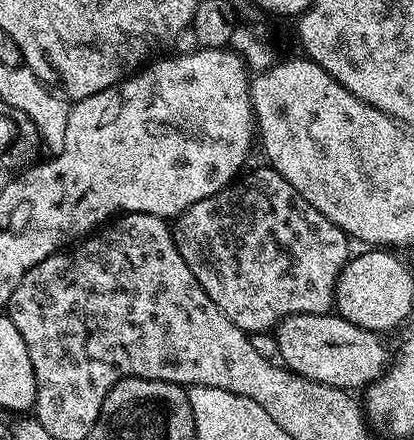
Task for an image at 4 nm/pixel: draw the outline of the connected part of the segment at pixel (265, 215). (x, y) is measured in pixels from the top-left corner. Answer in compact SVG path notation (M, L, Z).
M271 167L264 168L257 169L254 173L247 174L248 172L246 172L240 179L230 183L226 189L220 189L218 193L207 199L199 199L199 203L191 203L191 207L187 207L187 211L178 215L171 225L173 238L179 247L179 255L183 255L187 267L191 267L191 271L195 275L195 279L199 279L203 291L207 291L207 295L213 300L215 307L219 307L219 311L223 311L223 315L227 315L227 319L231 319L231 323L235 323L235 327L239 327L244 333L250 335L265 333L268 329L269 332L276 330L277 322L284 317L319 315L330 312L335 305L333 296L337 280L351 256L349 234L344 233L335 223L331 223L331 219L327 219L327 215L323 215L315 207L311 207L311 203L307 203L307 199L303 199L303 195L299 195L299 191L295 191L295 187L291 187L291 183L287 183L287 179L283 179L283 175L279 175Z

